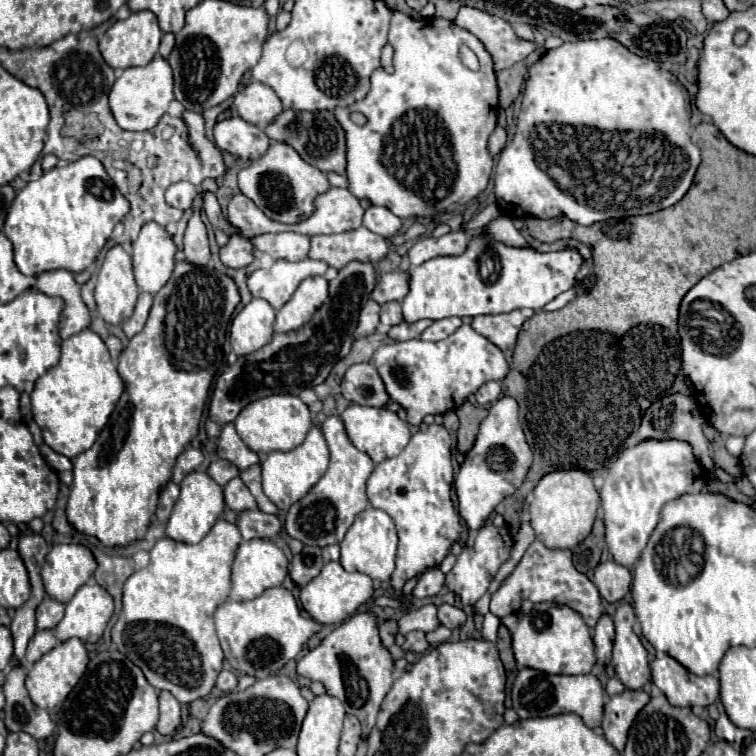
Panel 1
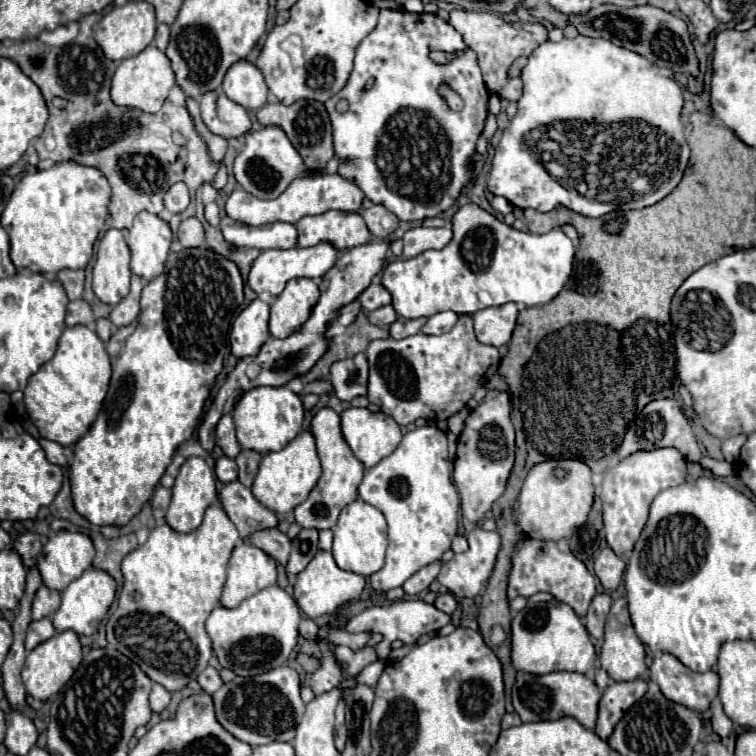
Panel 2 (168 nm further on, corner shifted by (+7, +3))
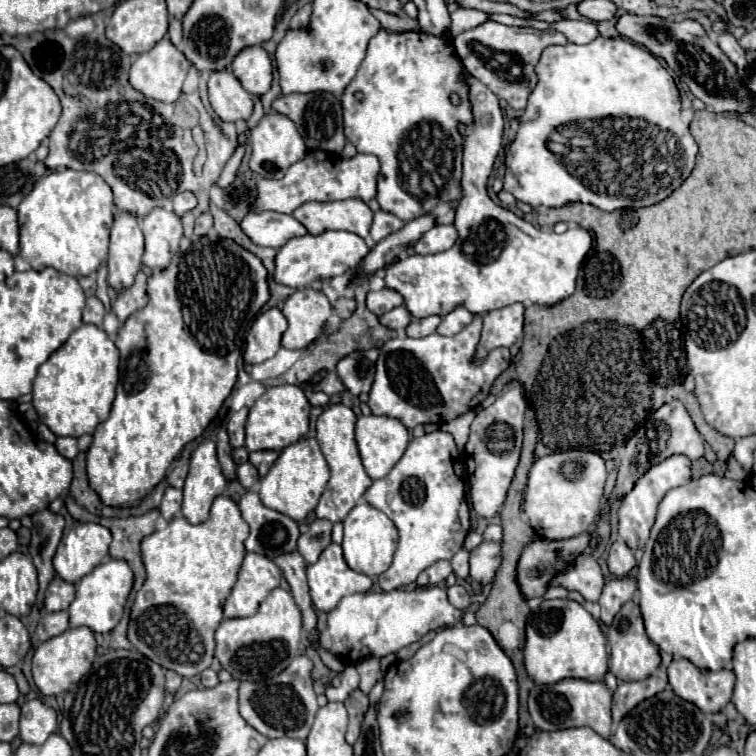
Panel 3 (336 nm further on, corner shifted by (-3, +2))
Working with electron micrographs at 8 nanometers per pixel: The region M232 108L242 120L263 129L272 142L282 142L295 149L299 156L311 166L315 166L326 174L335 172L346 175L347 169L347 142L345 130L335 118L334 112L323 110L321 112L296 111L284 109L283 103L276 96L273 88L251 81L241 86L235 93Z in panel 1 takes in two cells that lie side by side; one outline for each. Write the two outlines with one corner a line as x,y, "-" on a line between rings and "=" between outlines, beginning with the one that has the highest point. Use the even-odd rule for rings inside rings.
251,81
250,84
241,86
232,103
236,115
263,131
284,111
283,103
273,88
261,82
=
284,109
275,120
265,128
265,134
272,142
282,142
295,149
299,156
311,166
315,166
326,174
335,172
346,175
347,169
347,142
345,130
335,118
334,112
296,111

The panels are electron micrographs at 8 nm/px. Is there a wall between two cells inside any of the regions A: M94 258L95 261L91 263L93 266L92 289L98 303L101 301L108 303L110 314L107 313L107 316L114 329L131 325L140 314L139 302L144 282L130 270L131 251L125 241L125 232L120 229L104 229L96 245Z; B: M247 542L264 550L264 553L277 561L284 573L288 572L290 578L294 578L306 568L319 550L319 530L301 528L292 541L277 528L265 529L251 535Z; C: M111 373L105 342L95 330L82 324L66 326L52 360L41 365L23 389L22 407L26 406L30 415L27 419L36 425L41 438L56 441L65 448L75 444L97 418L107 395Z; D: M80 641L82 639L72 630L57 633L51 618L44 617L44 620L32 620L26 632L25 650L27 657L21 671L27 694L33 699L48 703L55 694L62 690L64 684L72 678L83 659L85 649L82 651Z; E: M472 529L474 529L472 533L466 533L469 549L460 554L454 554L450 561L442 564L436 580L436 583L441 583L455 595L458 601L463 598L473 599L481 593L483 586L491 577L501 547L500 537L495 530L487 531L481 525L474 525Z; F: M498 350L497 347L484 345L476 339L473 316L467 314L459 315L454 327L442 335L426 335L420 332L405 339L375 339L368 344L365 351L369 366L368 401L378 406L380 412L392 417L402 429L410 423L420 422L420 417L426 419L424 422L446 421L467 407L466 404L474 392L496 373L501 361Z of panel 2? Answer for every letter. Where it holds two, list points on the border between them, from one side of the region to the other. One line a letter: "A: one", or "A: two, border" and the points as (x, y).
A: two, border (133, 274), (130, 277), (127, 293), (109, 308)
B: two, border (292, 541), (288, 555), (284, 569)
C: one
D: two, border (56, 633), (41, 642), (27, 652)
E: one
F: one

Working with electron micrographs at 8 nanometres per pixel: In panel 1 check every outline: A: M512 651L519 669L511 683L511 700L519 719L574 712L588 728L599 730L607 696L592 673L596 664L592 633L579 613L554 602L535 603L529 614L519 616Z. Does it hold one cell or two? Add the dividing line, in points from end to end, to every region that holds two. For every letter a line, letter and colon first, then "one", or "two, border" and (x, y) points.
A: two, border (519, 668), (527, 666), (552, 674), (591, 673)

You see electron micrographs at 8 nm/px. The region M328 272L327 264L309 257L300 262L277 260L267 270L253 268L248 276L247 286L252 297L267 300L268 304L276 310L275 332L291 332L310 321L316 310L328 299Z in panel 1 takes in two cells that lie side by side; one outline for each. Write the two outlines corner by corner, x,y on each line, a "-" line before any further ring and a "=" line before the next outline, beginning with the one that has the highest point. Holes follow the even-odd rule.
305,258
300,262
277,260
271,268
251,270
247,286
252,297
267,300
274,310
281,307
293,296
299,283
310,276
324,275
329,272
327,264
320,260
=
317,275
300,282
293,296
276,311
275,332
298,330
310,321
316,310
328,299
328,281
327,276

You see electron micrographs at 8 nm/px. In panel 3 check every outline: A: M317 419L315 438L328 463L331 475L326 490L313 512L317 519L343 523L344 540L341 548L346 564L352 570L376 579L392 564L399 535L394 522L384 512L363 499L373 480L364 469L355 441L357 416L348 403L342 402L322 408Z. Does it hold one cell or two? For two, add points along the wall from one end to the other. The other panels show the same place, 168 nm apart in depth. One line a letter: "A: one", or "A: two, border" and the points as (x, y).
A: two, border (362, 499), (349, 510), (343, 518), (343, 522)

